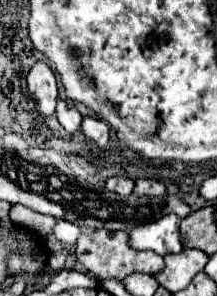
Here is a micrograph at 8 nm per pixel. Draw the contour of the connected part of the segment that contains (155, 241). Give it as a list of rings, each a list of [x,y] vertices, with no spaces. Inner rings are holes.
[[[174,213],[160,217],[158,221],[138,225],[130,231],[130,245],[134,249],[152,249],[158,255],[166,253],[178,253],[182,251],[180,241],[180,229],[178,229],[178,217]]]

